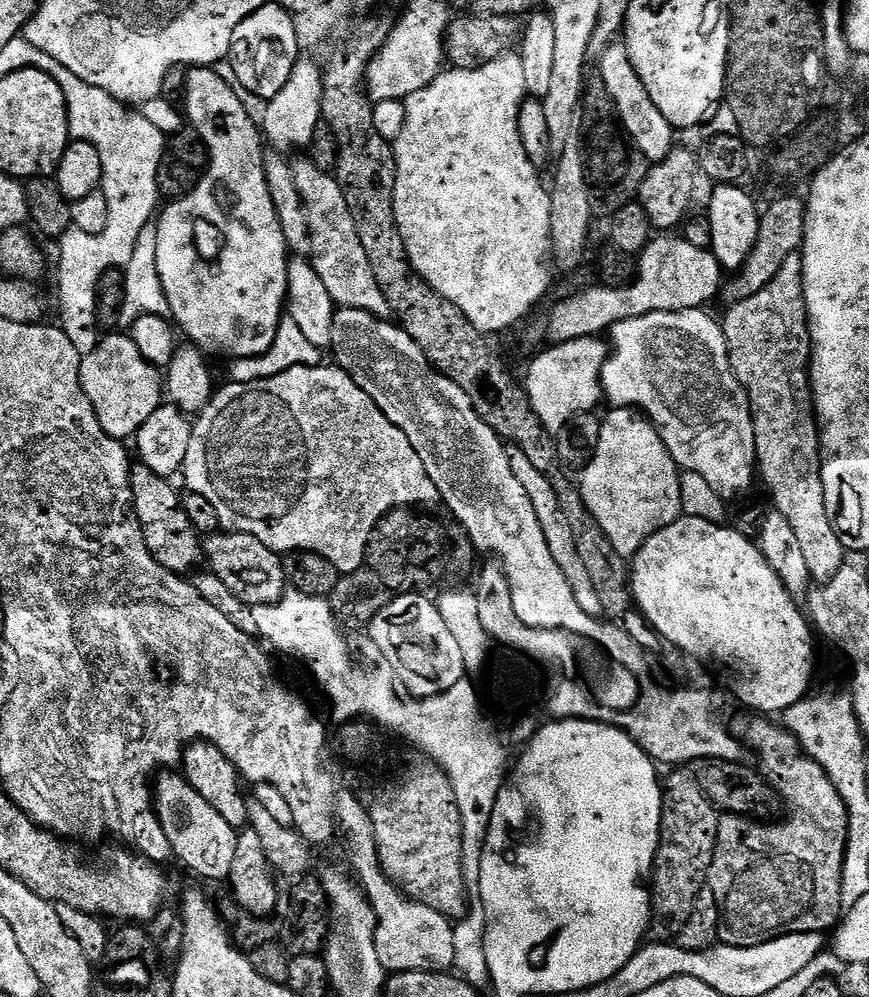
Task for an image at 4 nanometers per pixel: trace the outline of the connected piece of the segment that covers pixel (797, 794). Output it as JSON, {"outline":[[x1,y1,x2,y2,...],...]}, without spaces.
{"outline":[[752,718,748,724,748,744,754,751,760,755,759,771,765,780,772,785,782,801,783,807,788,808,788,820,784,820,781,824,772,824,776,822,761,822,756,818,746,816,733,816,731,814,721,815,720,825,718,826,718,834,716,835,716,853,714,854,714,862,708,871,707,887,712,888,711,895,717,904,720,905,720,914,722,917,722,927,720,930,720,940,730,946,738,946,745,948,746,946,758,946,762,942,770,942,779,936,786,934,802,934,803,932,827,933,829,930,835,929,842,920,842,909,845,907,843,902,843,866,844,856,847,853,848,840,848,812,847,804,843,801,842,794,839,793,834,782,828,777,826,770,818,764,814,758,807,755,804,747,799,742,799,738,794,733,789,732,783,723,771,724,768,718]]}

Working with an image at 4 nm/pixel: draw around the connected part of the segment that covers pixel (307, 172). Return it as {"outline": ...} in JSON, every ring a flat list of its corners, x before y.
{"outline":[[310,158,295,161,292,173,298,194,302,194,302,202,308,211,314,263,322,282,326,282,326,290,330,290,333,302,340,308,357,308,381,318,387,317,390,312,388,299,374,278,366,246,362,246,358,226,350,214,350,206,346,206,346,198,335,175,318,170]]}

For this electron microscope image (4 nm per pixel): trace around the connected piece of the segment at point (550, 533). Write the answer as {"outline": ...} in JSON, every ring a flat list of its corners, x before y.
{"outline":[[509,447,508,457,510,458,510,470,514,470,514,478,518,478,518,482,522,482,522,490,526,490,526,498,530,498,530,506,534,506,534,514,538,514,538,523,541,524,542,535,546,537,546,543,550,546,551,557,558,562,558,567,562,570,566,583,574,594,575,601,584,611,584,615,603,617,605,610,602,606,602,598,598,598,598,593,594,590,594,581,590,578,590,574,582,562,582,557,578,555,578,545,574,543,574,533,570,527,570,521,567,520,566,513,562,510,561,503,558,502,558,494,554,494,554,486,550,486,546,474,541,474,534,467,530,458,526,458,526,454,521,448]]}

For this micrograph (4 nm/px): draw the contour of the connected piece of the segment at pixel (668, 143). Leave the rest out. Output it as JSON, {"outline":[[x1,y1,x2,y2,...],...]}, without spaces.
{"outline":[[613,42,601,52,604,53,600,56,598,75,606,86,608,99,611,100,613,108,620,116,620,121,624,123,628,136,638,146,638,150,646,154,649,162,664,160,671,154,674,147,674,141,672,141,674,129,671,122,662,118,662,110,658,110,650,94,646,94,646,86,642,86,642,78,638,76,638,70,634,70,623,42]]}

